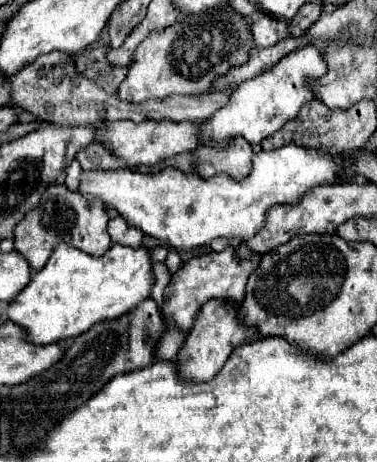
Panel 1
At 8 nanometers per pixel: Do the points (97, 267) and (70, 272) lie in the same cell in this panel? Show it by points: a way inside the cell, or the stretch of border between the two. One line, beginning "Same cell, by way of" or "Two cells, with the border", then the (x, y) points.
Same cell, by way of (77, 261)

